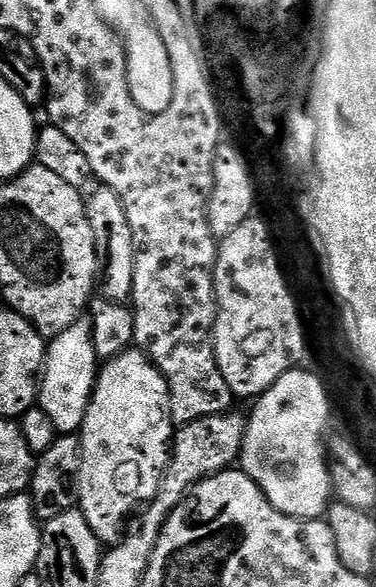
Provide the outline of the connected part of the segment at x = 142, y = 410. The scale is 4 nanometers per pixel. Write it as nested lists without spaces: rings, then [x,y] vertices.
[[[130,349],[114,359],[104,360],[97,372],[97,384],[93,387],[93,396],[79,432],[81,464],[75,484],[76,506],[83,517],[87,517],[91,533],[95,533],[102,544],[116,544],[126,530],[129,514],[144,508],[155,497],[169,463],[174,434],[175,424],[169,415],[169,386],[149,356],[144,351]]]

